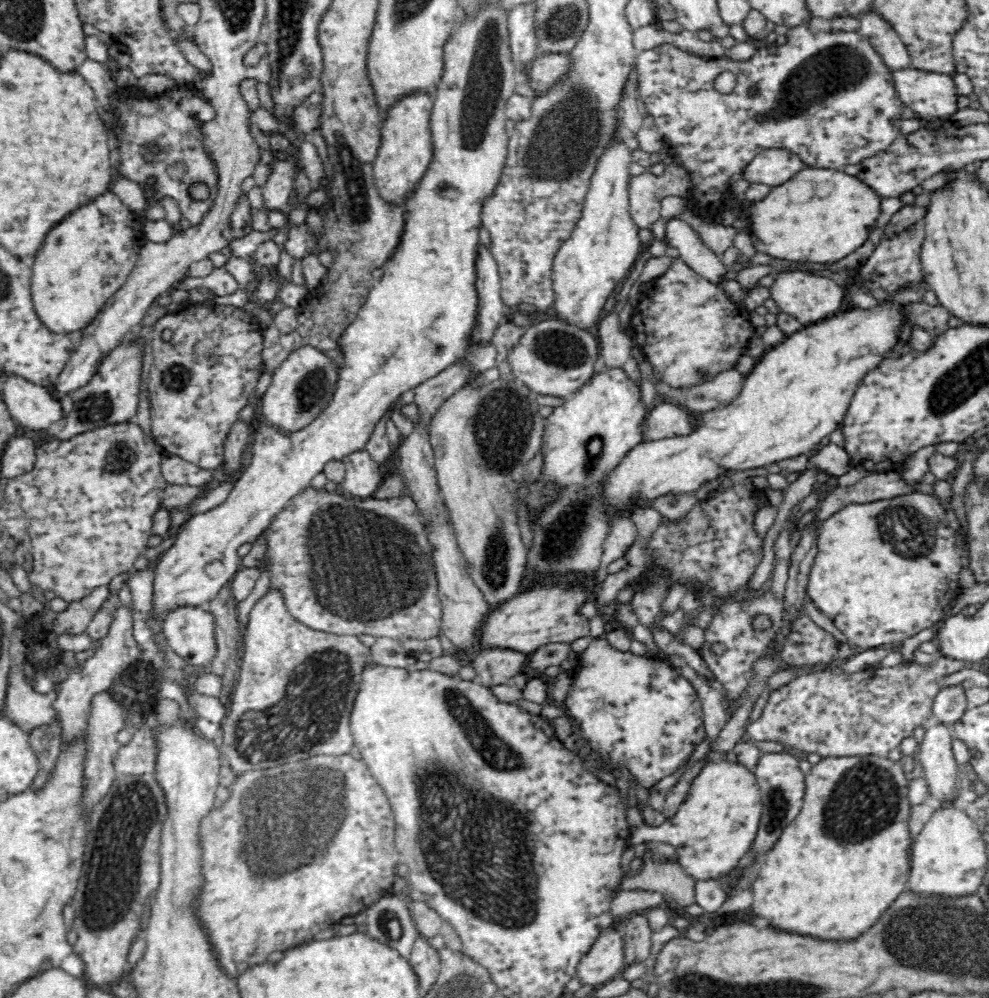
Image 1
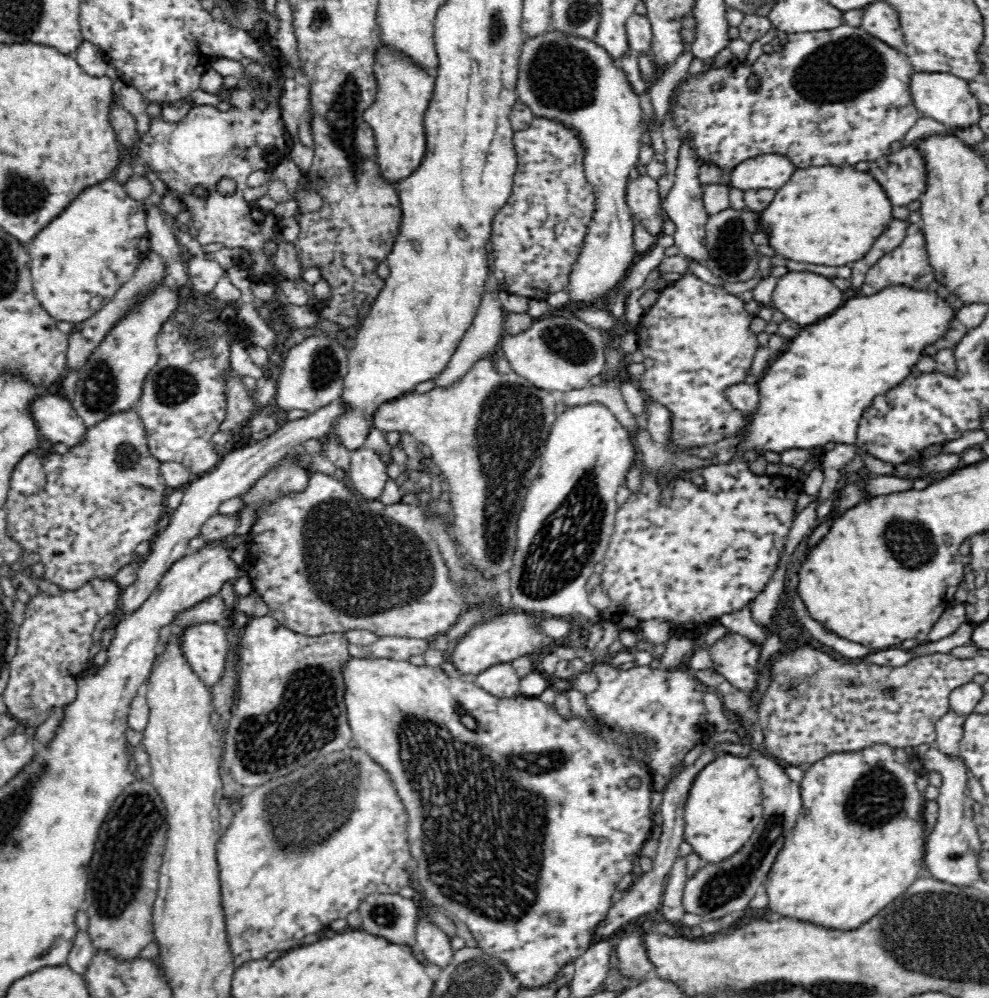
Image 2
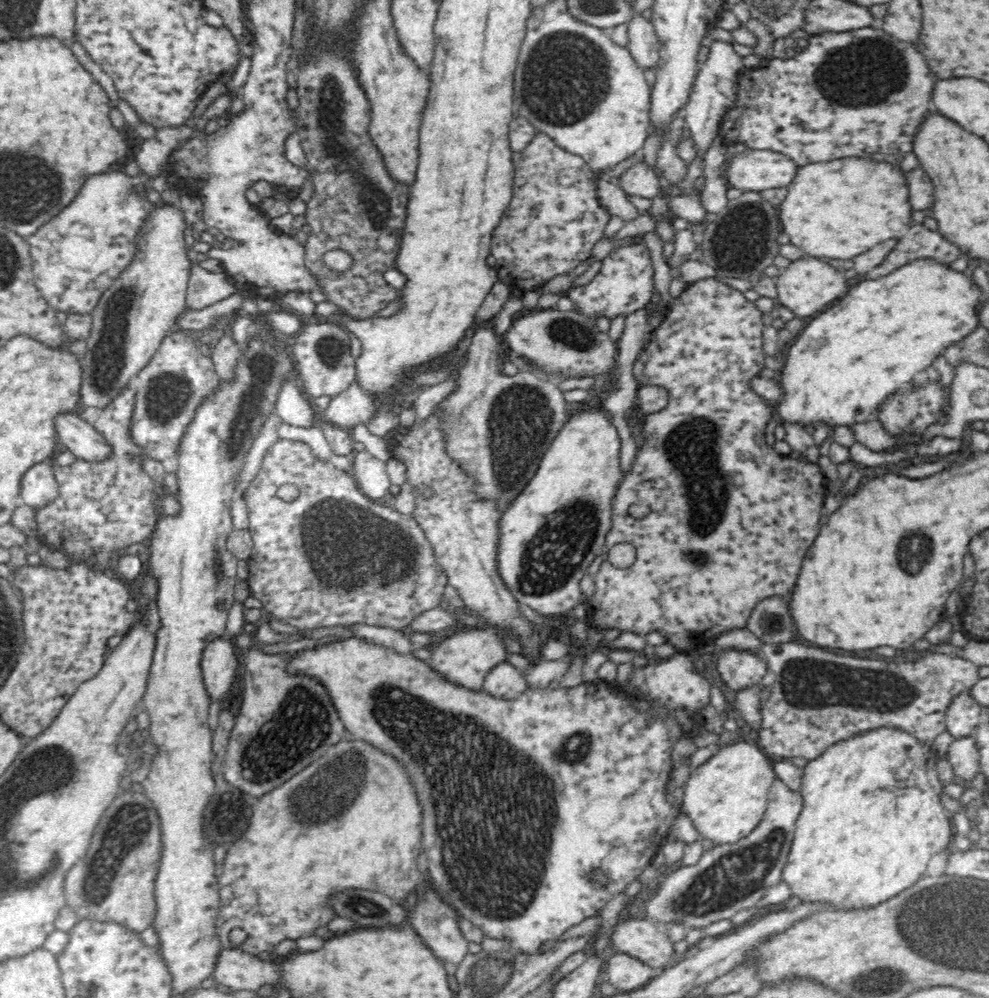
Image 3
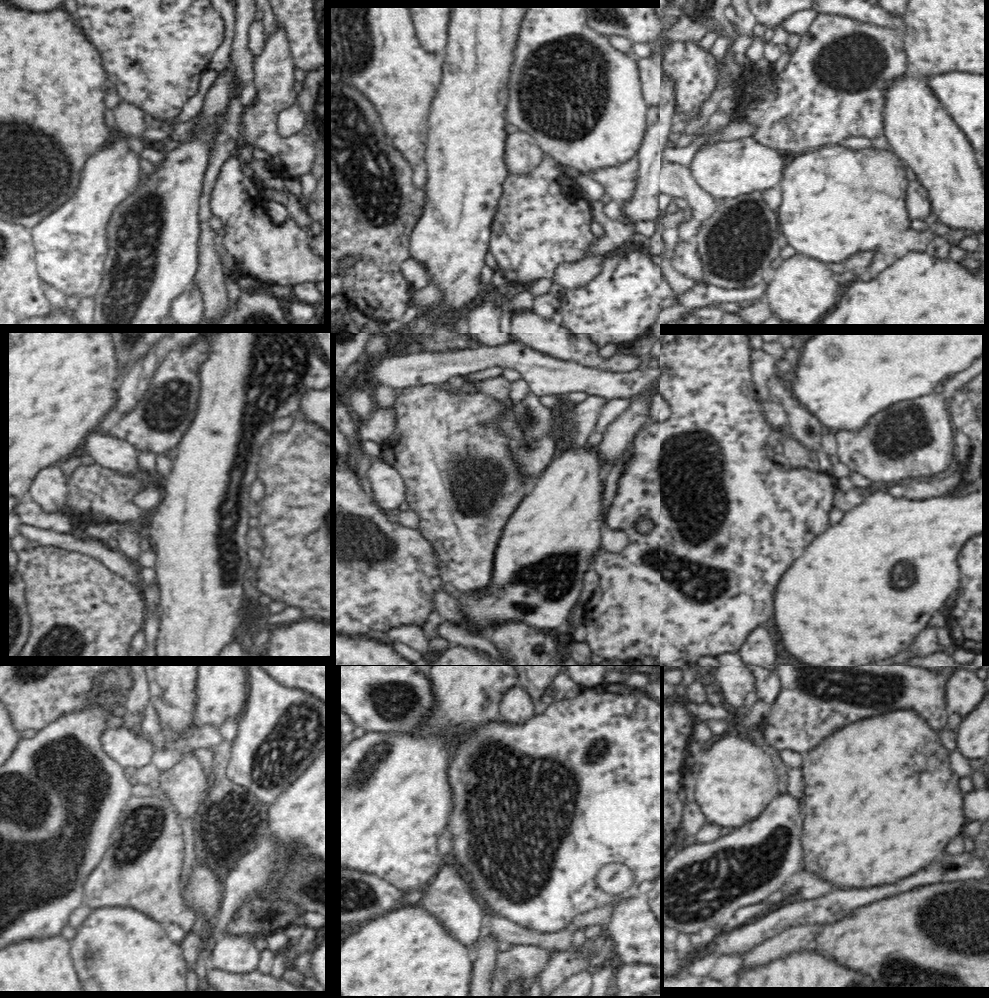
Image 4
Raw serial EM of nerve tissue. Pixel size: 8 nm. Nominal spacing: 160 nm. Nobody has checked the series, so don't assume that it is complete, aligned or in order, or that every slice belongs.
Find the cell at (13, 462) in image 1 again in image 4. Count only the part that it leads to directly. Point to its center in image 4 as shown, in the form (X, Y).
(50, 489)

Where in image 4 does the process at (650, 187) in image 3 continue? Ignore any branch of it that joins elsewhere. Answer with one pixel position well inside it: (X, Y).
(620, 181)

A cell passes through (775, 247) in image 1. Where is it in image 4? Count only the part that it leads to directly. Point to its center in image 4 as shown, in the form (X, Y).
(835, 201)

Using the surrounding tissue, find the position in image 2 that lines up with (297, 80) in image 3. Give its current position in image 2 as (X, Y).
(301, 63)

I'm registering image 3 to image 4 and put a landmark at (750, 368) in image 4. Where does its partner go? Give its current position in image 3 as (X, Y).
(759, 353)

